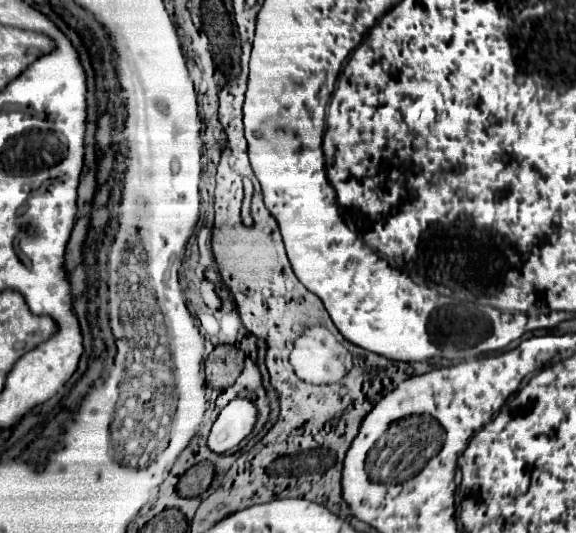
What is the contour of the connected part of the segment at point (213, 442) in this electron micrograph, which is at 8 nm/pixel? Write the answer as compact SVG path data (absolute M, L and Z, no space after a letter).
M234 398L226 408L222 408L216 418L212 432L208 436L208 446L224 454L230 448L238 446L254 428L258 420L258 408L252 398Z

